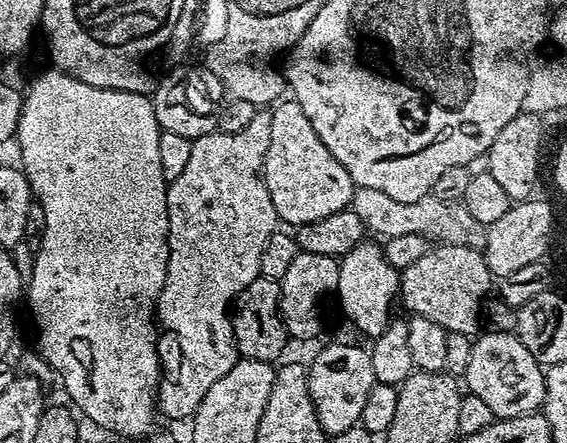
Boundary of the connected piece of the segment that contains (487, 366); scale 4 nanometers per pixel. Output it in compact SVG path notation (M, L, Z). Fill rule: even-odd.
M517 332L484 333L473 338L464 378L465 388L472 395L477 395L492 410L495 418L539 412L546 390L542 364L534 358L532 351L528 351L528 347L524 347L524 343L520 343Z

